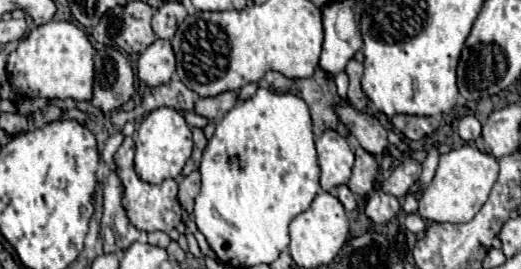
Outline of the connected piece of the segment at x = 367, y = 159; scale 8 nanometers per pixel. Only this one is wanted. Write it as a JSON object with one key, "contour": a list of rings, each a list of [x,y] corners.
{"contour":[[[357,147],[355,149],[355,165],[353,165],[353,175],[349,179],[349,189],[355,195],[367,195],[373,189],[377,177],[377,161],[371,153],[365,149]]]}

